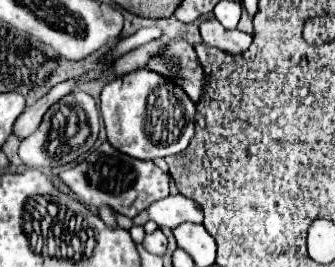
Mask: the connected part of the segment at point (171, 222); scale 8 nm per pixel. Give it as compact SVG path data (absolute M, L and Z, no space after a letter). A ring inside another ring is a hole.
M182 194L168 196L160 202L154 202L148 210L140 212L134 218L134 224L144 226L148 220L154 220L160 228L176 228L182 222L202 224L202 212L198 204Z

